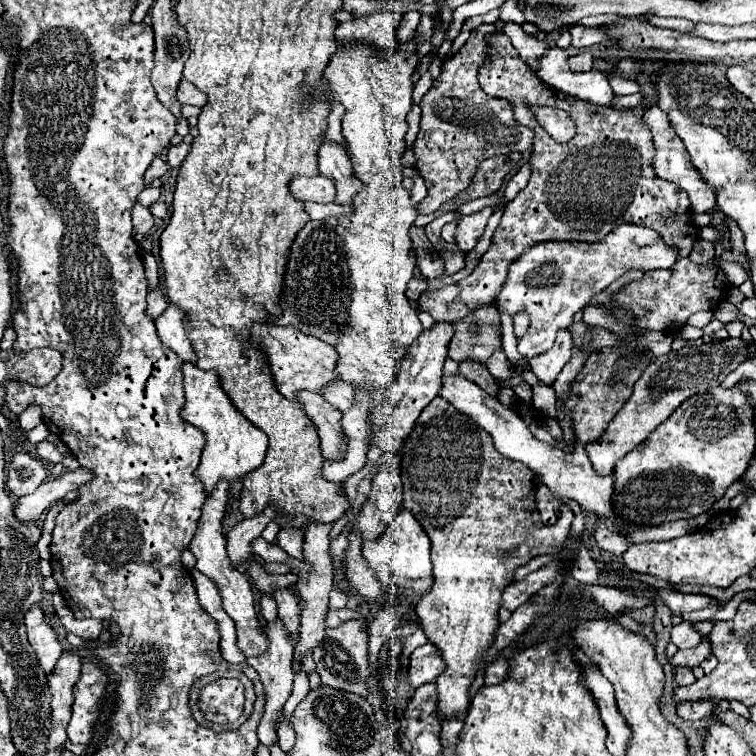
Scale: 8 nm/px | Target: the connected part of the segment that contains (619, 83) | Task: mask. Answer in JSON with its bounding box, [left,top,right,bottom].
[609,77,641,96]

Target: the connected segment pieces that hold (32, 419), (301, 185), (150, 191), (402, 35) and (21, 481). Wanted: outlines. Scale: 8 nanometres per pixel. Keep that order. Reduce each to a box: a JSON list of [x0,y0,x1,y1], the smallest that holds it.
[[19,405,43,431],[289,175,335,203],[137,187,161,208],[399,11,421,43],[7,453,47,499]]

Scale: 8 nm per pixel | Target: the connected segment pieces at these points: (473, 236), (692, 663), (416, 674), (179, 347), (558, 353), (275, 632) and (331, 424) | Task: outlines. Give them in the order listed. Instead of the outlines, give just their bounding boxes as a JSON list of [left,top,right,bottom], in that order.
[[455,207,493,253],[671,637,711,669],[407,643,443,689],[155,305,197,363],[529,329,573,385],[247,617,293,745],[297,391,343,457]]

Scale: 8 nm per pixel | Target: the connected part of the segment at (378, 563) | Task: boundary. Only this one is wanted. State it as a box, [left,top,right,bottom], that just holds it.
[363,509,431,595]

